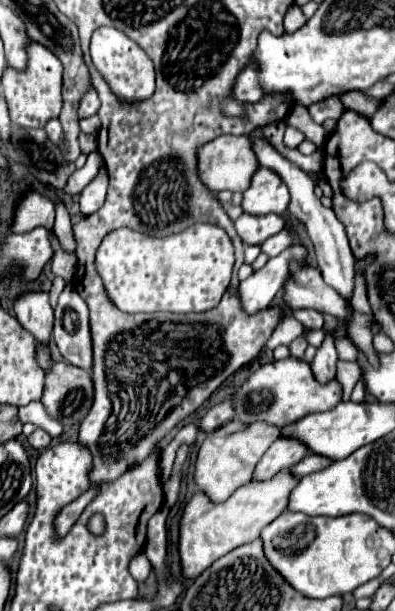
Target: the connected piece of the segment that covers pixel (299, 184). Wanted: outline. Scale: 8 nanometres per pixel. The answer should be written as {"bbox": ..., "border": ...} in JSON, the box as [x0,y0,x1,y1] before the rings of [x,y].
{"bbox":[253,138,355,300],"border":[[[255,138],[253,140],[253,150],[259,158],[259,164],[265,166],[265,168],[271,168],[275,170],[283,182],[289,186],[289,192],[291,192],[291,204],[289,204],[289,212],[305,226],[307,230],[307,236],[311,238],[313,242],[313,248],[315,248],[315,256],[317,256],[317,264],[319,264],[319,270],[321,270],[321,276],[323,280],[333,286],[341,296],[345,296],[347,300],[351,298],[351,292],[353,292],[353,264],[355,264],[355,256],[349,248],[349,240],[345,236],[345,228],[343,224],[337,220],[333,208],[325,208],[319,198],[313,194],[313,182],[311,178],[307,176],[307,172],[303,172],[299,166],[291,164],[289,160],[285,160],[267,140],[263,138]]]}

